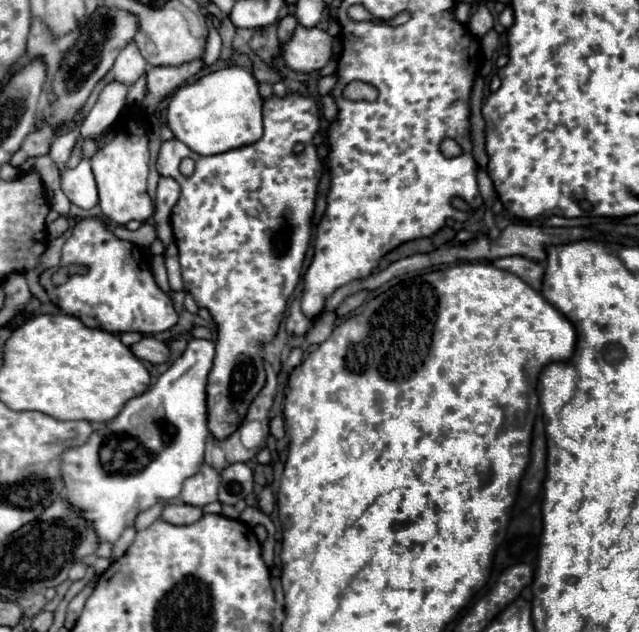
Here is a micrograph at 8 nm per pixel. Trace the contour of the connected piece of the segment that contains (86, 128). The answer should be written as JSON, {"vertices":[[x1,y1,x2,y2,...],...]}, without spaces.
{"vertices":[[116,80,110,82,100,92,94,108,90,110,90,114,84,118,84,122,80,126,80,136,74,144,68,166,76,166,84,158,84,154,82,154,84,140,96,140,110,124,114,124,114,120,120,116,120,112,124,108,126,94,128,94,128,86,120,86,120,82,116,82]]}

